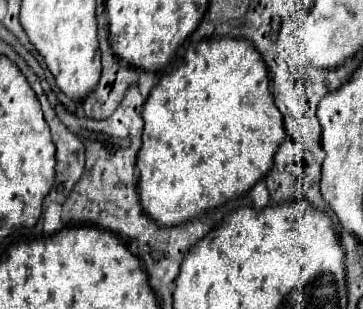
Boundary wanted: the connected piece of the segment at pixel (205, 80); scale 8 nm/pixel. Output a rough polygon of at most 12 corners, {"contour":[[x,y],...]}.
{"contour":[[250,40],[190,42],[142,106],[142,208],[188,222],[284,142]]}

